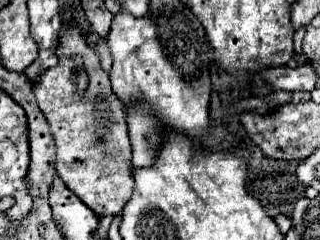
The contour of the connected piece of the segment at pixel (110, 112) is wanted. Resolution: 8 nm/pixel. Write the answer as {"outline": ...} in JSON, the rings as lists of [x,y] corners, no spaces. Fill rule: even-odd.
{"outline":[[[78,27],[62,29],[58,59],[58,65],[44,71],[38,83],[34,83],[38,107],[48,119],[52,135],[56,139],[56,173],[72,189],[72,193],[80,197],[82,203],[88,205],[98,217],[120,215],[134,189],[134,179],[130,177],[132,149],[122,101],[114,95],[108,73],[100,67],[98,53],[84,43]],[[74,55],[84,59],[84,67],[90,79],[90,87],[86,89],[84,97],[78,93],[76,85],[78,73],[72,59]]]}

